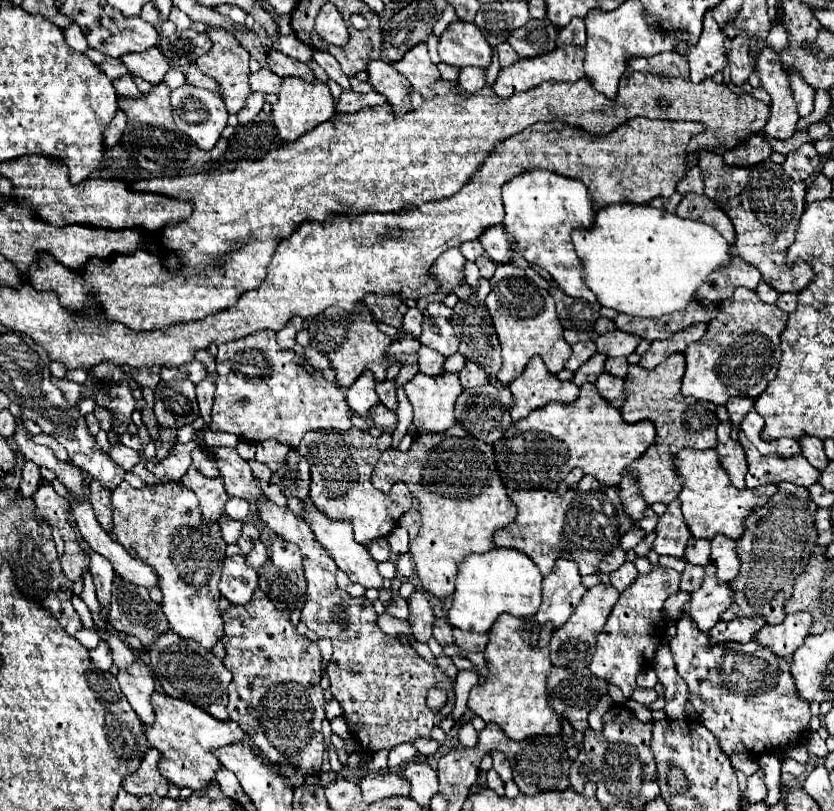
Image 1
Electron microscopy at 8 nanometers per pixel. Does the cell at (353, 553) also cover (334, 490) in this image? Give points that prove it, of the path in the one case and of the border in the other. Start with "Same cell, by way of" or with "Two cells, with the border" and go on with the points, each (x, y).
Two cells, with the border (309, 500), (312, 500), (316, 509), (326, 515), (328, 519), (335, 522), (348, 520), (352, 524), (354, 539), (366, 546)

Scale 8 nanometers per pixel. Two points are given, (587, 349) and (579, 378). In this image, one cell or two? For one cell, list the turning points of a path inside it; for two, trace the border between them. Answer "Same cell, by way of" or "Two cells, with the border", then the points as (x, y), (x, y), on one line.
Two cells, with the border (574, 372), (580, 369), (580, 367), (582, 367), (582, 365), (584, 365), (584, 363), (586, 363), (588, 359), (591, 359), (597, 352)

